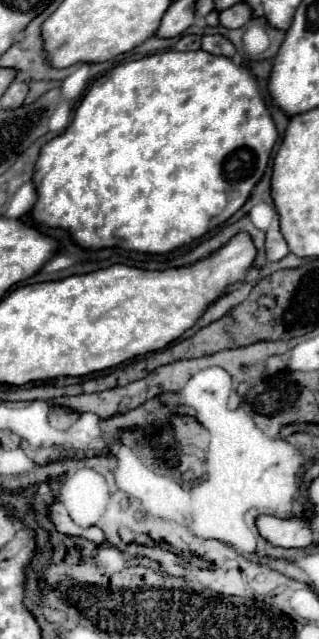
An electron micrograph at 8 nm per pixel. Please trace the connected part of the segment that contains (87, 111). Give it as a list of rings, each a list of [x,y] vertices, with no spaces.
[[[203,50],[197,52],[157,52],[151,56],[145,56],[135,62],[121,64],[95,80],[87,94],[83,96],[81,104],[75,110],[75,116],[67,130],[53,140],[49,140],[35,162],[33,170],[33,184],[37,190],[37,202],[31,208],[31,220],[35,220],[39,226],[45,228],[63,228],[71,234],[71,240],[79,244],[83,250],[101,250],[101,248],[123,248],[131,252],[141,252],[141,254],[167,254],[173,252],[185,244],[191,244],[193,240],[201,238],[215,226],[221,226],[227,222],[249,198],[249,192],[253,186],[261,180],[273,146],[277,140],[277,130],[273,124],[273,118],[261,98],[261,92],[257,88],[257,82],[253,74],[243,68],[233,64],[233,60],[225,56],[213,56]]]

